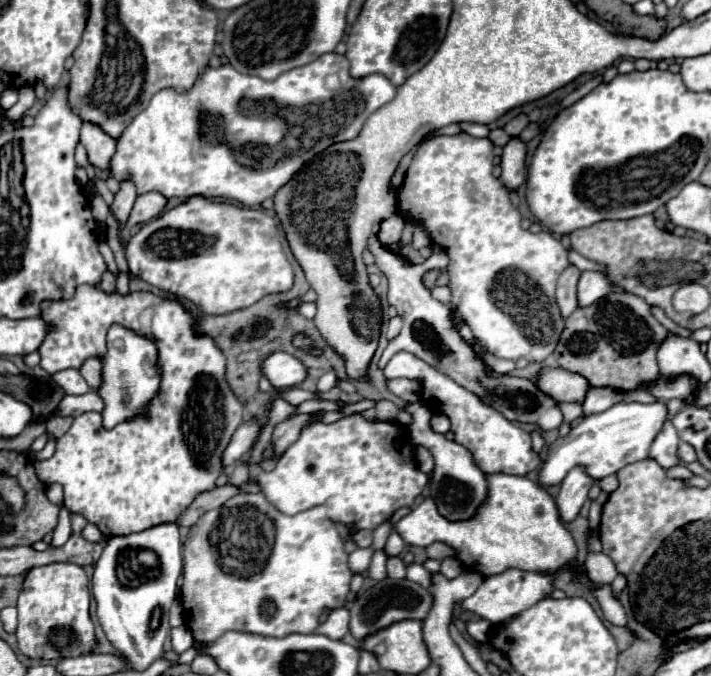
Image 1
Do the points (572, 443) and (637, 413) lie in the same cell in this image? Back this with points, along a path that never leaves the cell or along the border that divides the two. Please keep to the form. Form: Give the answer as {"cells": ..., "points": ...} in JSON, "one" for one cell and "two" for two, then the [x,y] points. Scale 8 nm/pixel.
{"cells":"one","points":[[590,442],[627,425]]}

